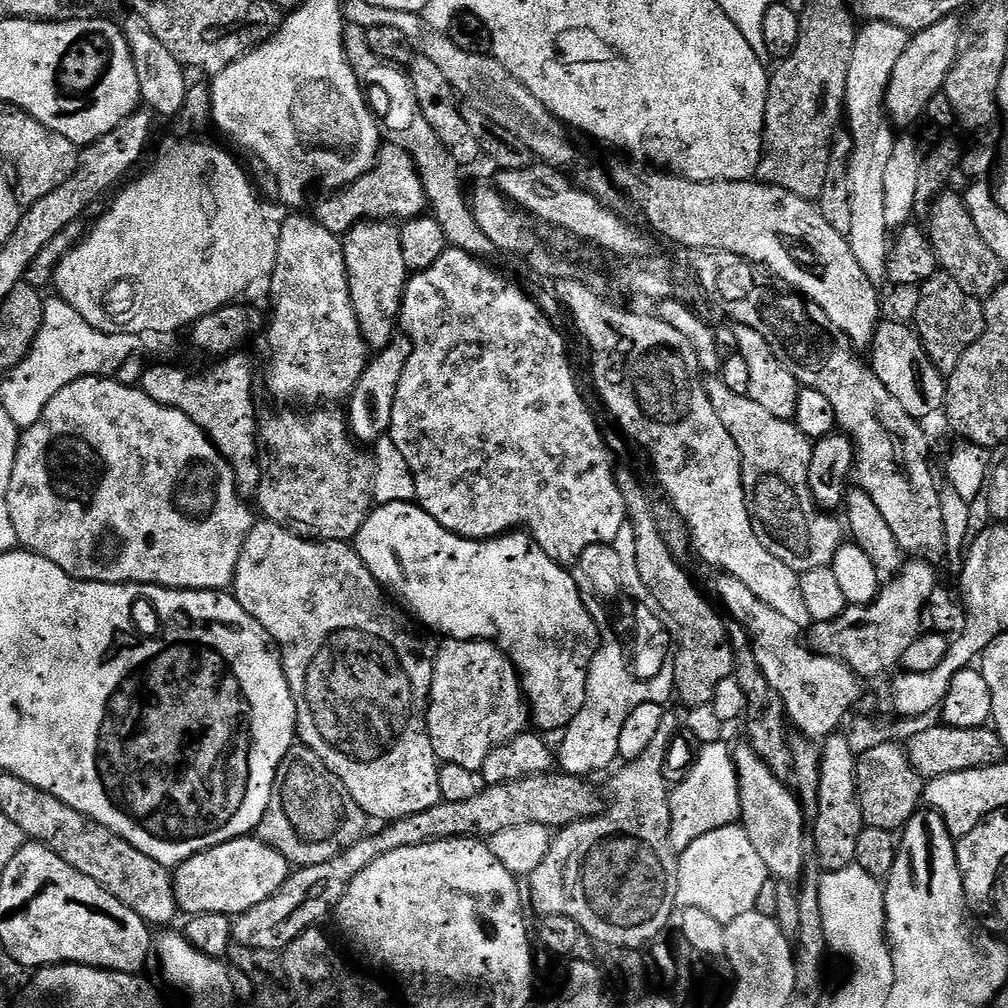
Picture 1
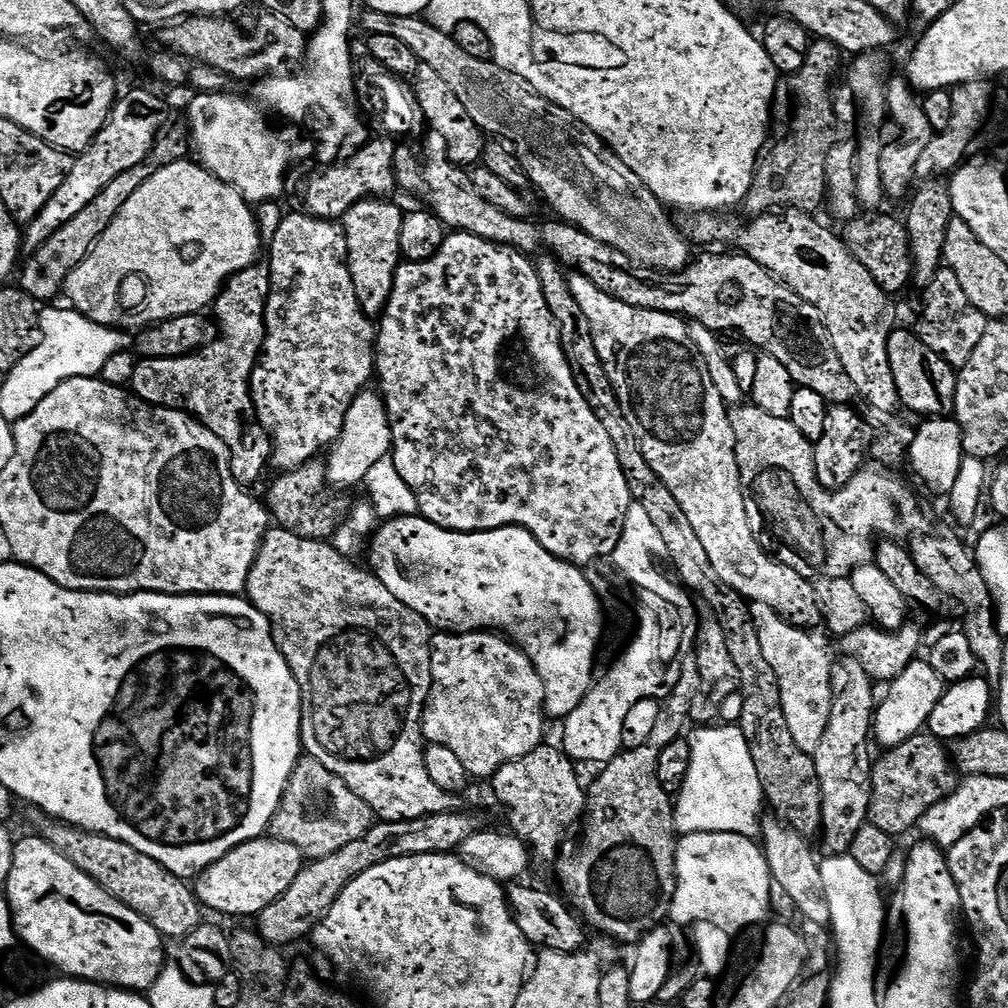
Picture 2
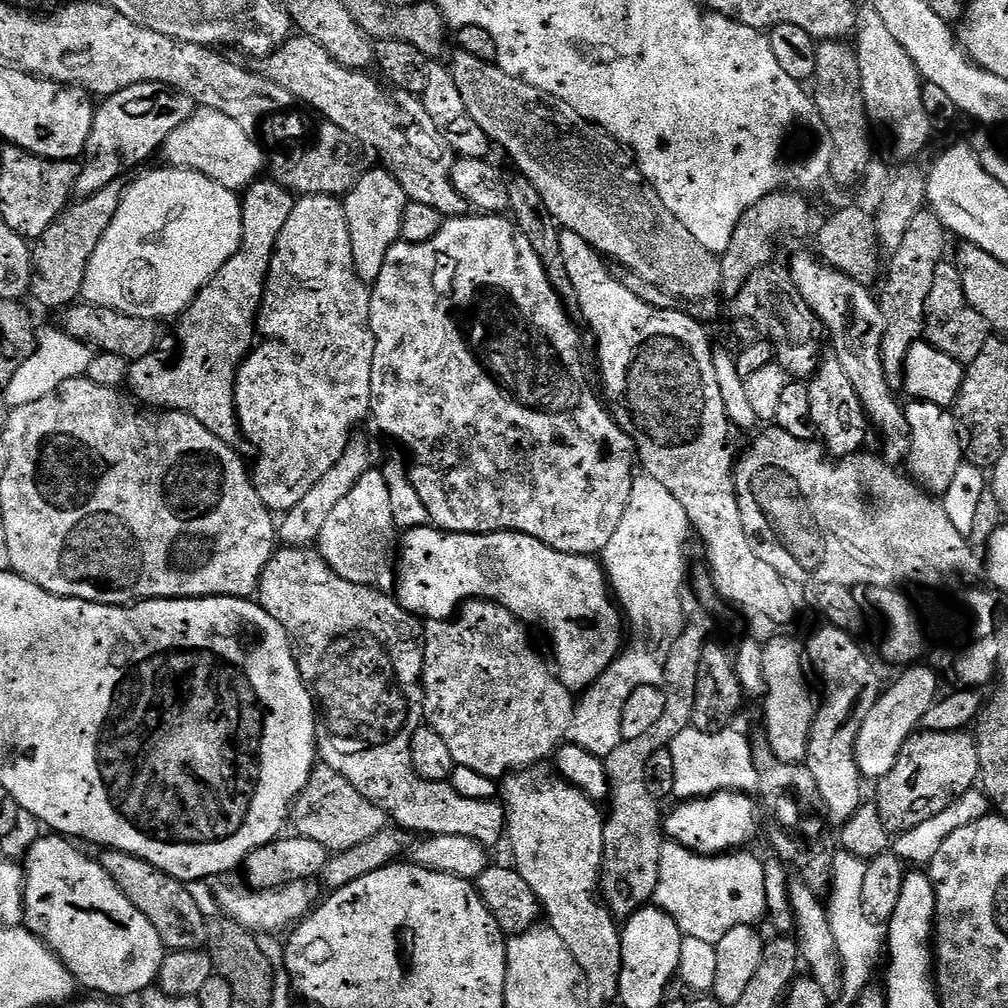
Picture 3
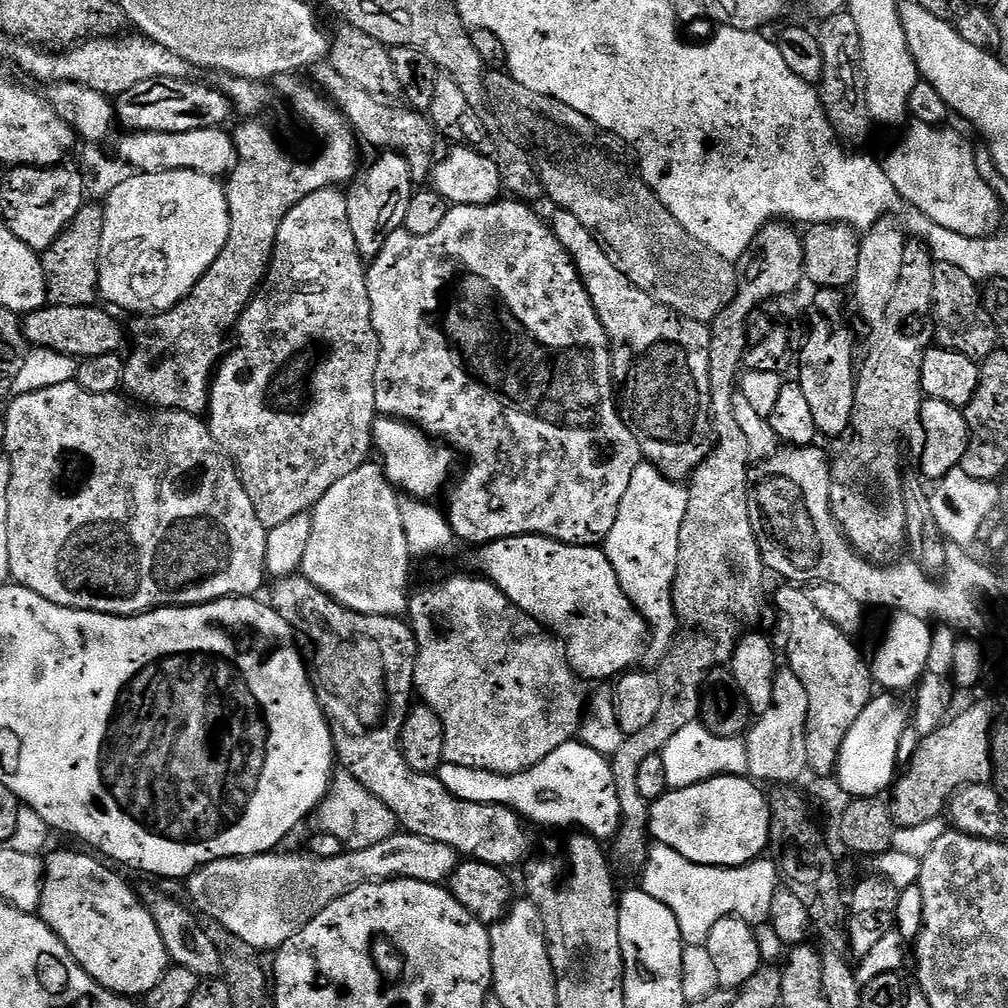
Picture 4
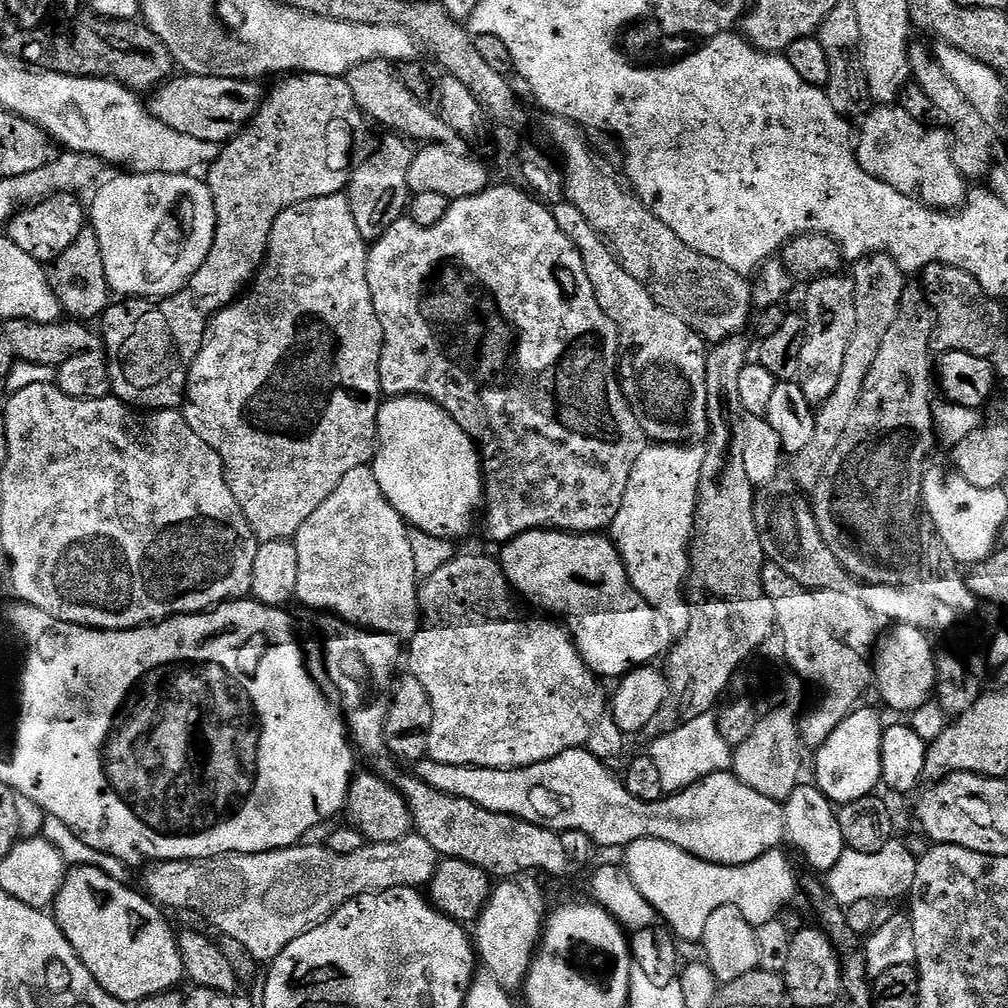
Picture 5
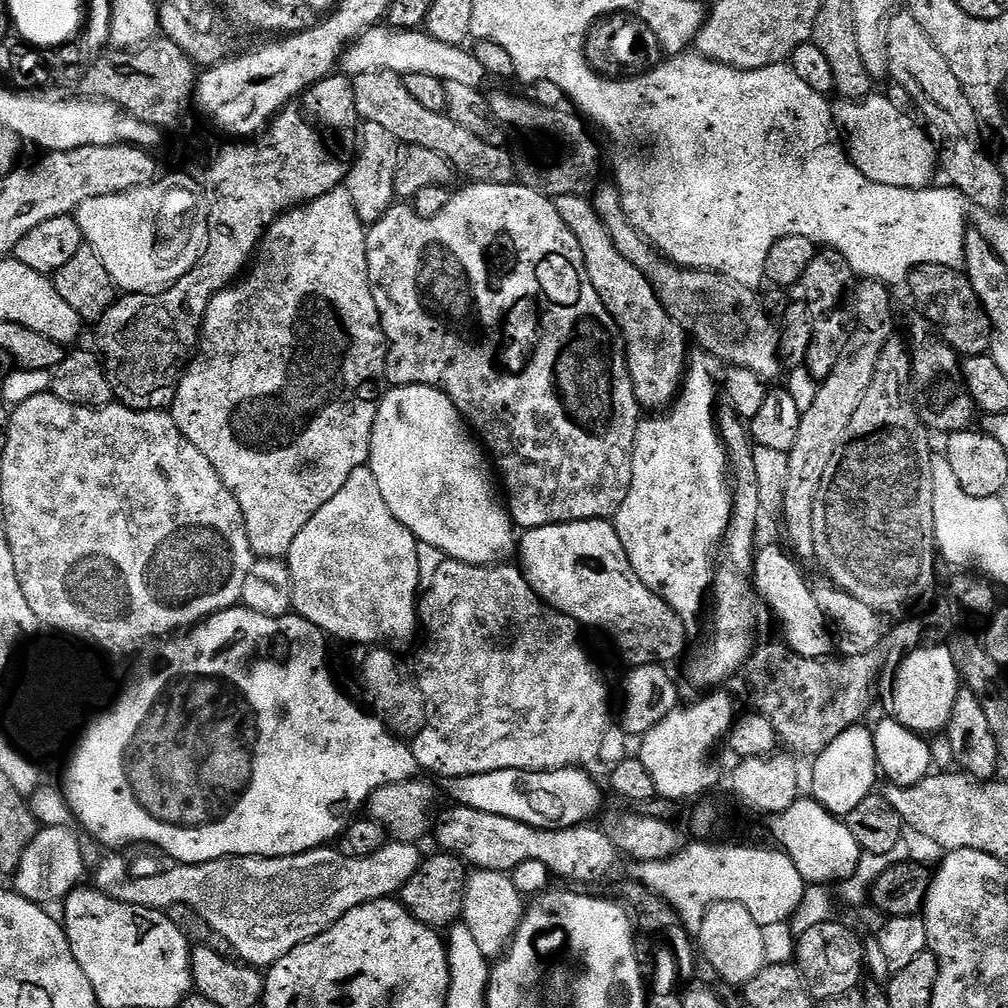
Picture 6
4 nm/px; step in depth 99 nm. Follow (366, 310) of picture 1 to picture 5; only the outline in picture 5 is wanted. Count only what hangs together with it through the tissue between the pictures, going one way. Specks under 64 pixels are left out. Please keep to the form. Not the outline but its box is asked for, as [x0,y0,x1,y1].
[346,134,414,242]

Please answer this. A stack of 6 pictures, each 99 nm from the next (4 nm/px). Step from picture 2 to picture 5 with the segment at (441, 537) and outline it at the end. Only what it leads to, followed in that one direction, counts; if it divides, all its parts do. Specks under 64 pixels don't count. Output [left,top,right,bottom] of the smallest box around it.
[498,530,660,678]

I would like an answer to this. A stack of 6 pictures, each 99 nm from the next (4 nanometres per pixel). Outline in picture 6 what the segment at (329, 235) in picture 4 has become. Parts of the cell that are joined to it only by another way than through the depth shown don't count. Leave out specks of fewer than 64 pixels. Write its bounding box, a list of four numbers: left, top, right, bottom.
[170,186,386,560]

